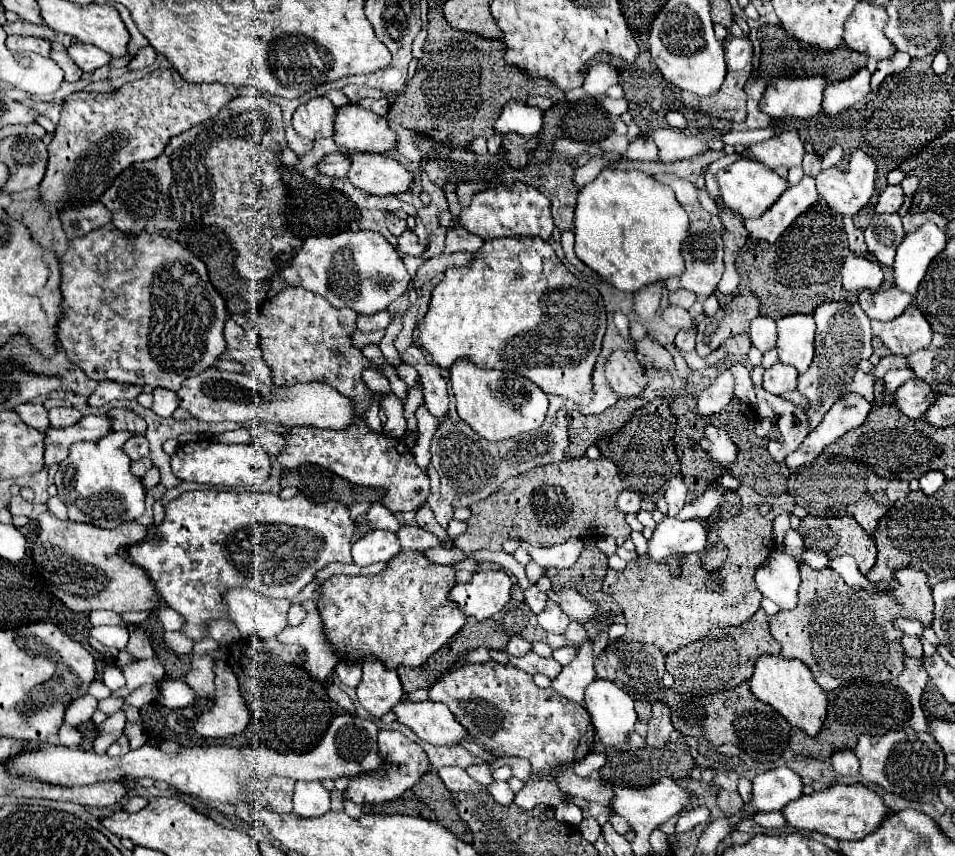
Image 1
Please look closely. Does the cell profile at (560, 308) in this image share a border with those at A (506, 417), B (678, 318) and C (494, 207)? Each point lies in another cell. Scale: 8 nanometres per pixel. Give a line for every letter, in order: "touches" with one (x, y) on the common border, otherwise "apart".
A: touches (501, 370)
B: apart
C: touches (516, 237)

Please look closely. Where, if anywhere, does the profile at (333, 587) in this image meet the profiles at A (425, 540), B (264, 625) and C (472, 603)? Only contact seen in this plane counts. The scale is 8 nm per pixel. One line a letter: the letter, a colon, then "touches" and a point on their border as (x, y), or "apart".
A: touches (410, 550)
B: apart
C: touches (455, 603)

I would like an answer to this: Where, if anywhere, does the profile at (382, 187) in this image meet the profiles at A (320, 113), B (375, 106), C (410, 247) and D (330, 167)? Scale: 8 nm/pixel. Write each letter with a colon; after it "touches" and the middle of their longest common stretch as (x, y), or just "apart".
A: apart
B: apart
C: apart
D: touches (349, 165)

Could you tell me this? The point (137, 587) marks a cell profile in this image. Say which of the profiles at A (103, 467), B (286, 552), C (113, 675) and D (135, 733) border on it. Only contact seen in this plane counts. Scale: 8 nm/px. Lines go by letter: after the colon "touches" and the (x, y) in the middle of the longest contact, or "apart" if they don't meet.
A: touches (98, 526)
B: touches (150, 580)
C: apart
D: apart

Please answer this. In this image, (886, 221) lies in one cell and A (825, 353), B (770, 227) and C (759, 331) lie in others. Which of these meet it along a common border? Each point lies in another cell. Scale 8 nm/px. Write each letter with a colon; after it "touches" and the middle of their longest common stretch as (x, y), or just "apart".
A: apart
B: apart
C: apart

